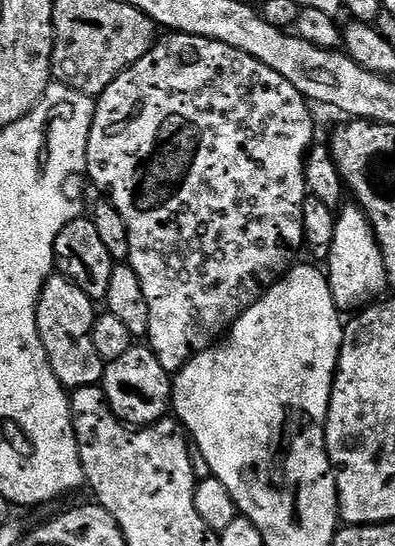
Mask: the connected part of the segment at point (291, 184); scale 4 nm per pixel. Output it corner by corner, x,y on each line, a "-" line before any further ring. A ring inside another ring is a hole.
171,33
166,37
168,39
160,38
155,46
149,49
149,53
145,53
145,57
141,57
141,61
137,61
132,67
120,73
113,81
113,85
109,85
109,89
105,89
102,95
98,96
95,104
93,125
89,133
87,170
85,175
86,178
91,178
92,181
107,194
104,196
115,206
117,213
121,213
121,217
125,217
125,229
129,229
129,253
127,254
127,259
129,260
129,266
133,269
133,273
137,273
137,278
141,281
141,289
145,293
145,305
149,305
149,329
147,330
145,339
151,350
155,352
157,361
161,361
161,369
165,369
168,373
174,373
182,369
193,357
197,357
201,352
207,351
215,346
216,342
222,339
223,336
231,330
231,326
235,324
235,322
237,322
261,296
263,296
263,292
266,291
268,287
272,287
277,280
283,278
296,262
295,254
298,253
299,247
301,251
301,248
304,246
304,199
299,196
299,179
303,176
303,161
306,159
308,151
310,151
313,146
313,140
311,140
311,138
315,135
315,123
311,120
310,109
312,110
312,108
309,106
308,100
303,98
300,91
293,85
289,85
289,81
285,81
285,77
281,77
281,73
273,73
273,69
269,69
269,65
261,65
261,61
257,61
249,53
233,49
233,45
225,45
221,41
213,41
205,37
197,37
196,35

